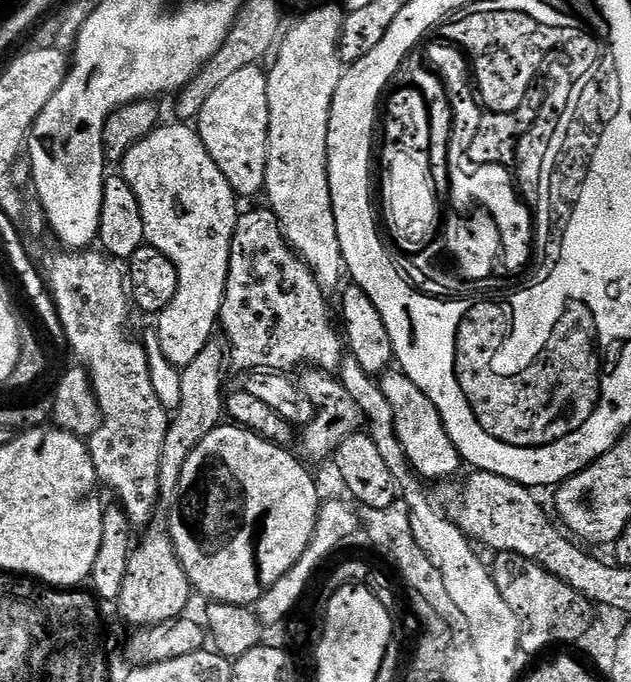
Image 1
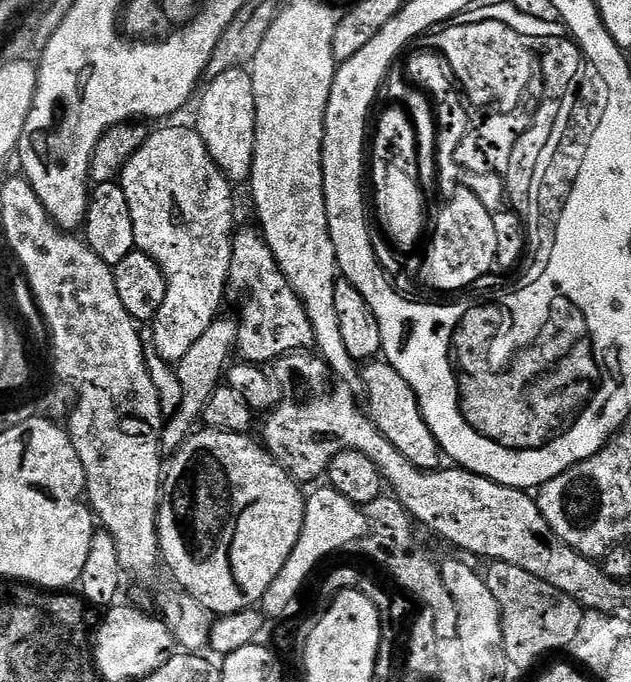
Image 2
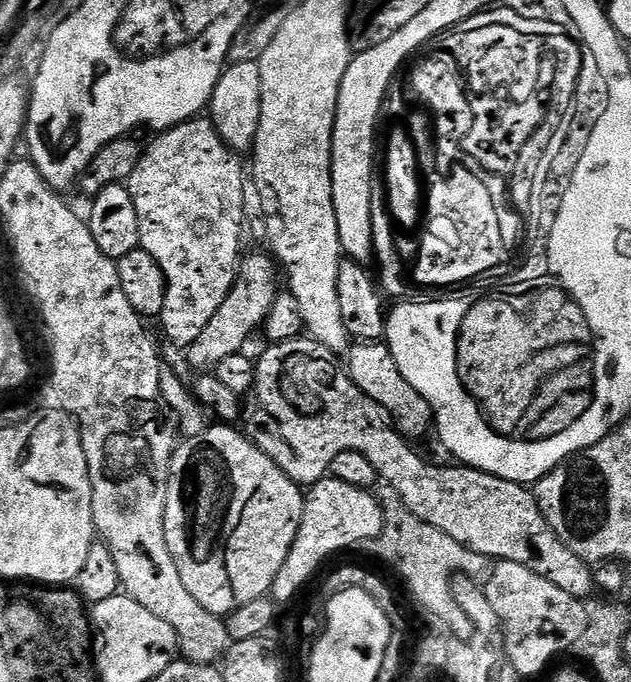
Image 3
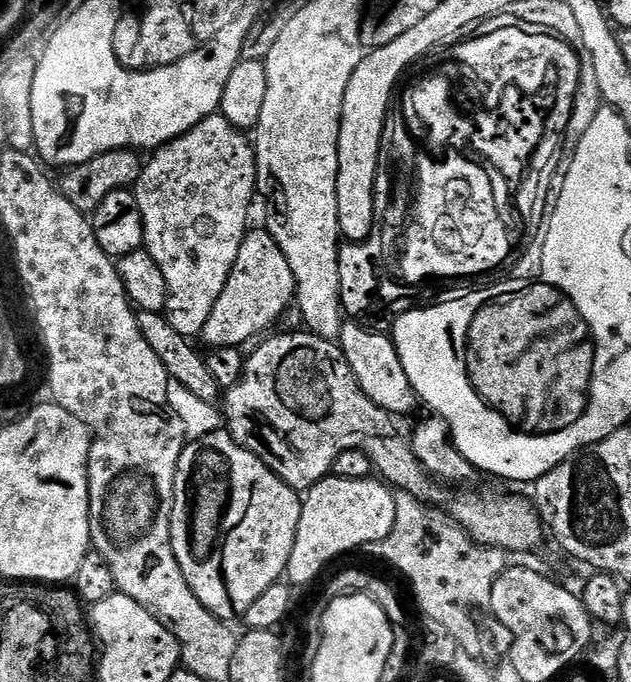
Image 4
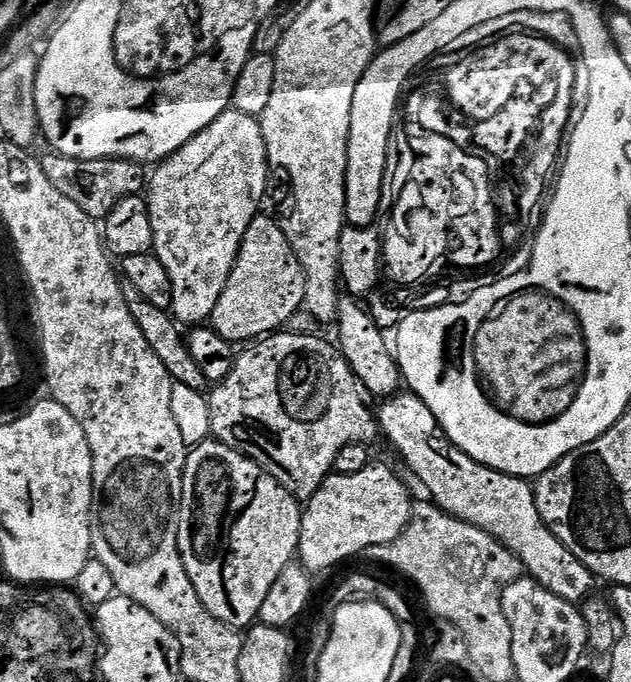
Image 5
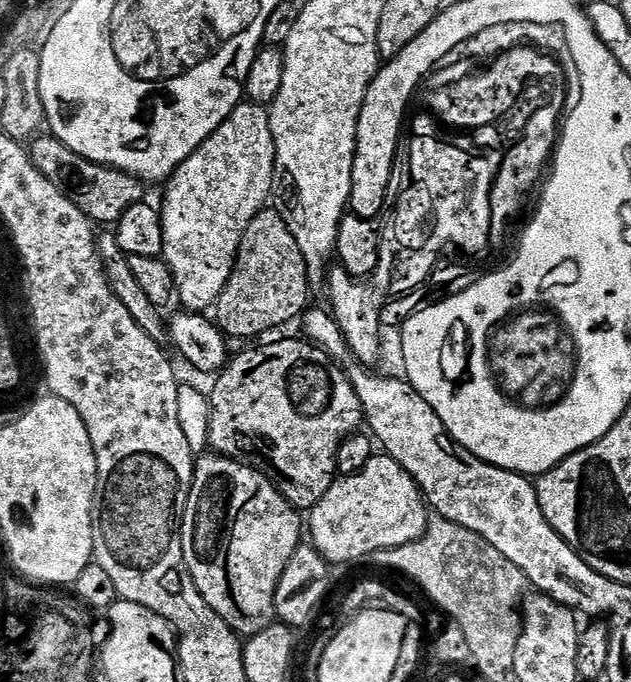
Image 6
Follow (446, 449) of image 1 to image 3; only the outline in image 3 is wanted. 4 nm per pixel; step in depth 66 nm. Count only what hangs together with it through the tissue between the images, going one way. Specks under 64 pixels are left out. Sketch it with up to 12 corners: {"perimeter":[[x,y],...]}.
{"perimeter":[[382,342],[348,352],[349,376],[410,440],[431,429],[429,403]]}

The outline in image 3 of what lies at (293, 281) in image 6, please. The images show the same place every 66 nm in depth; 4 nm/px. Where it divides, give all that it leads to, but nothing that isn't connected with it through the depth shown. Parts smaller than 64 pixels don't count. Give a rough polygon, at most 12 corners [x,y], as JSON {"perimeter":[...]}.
{"perimeter":[[275,259],[241,261],[222,306],[185,355],[213,371],[241,353],[280,289]]}

